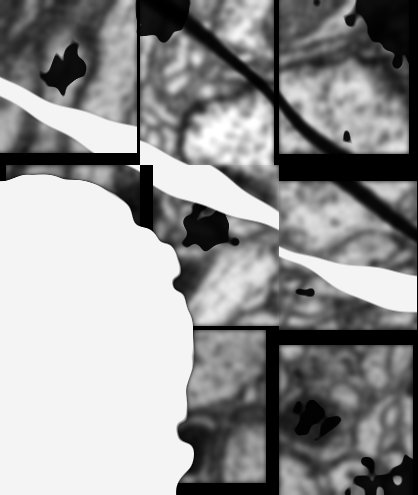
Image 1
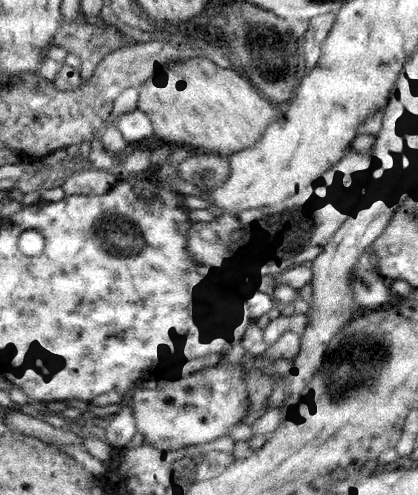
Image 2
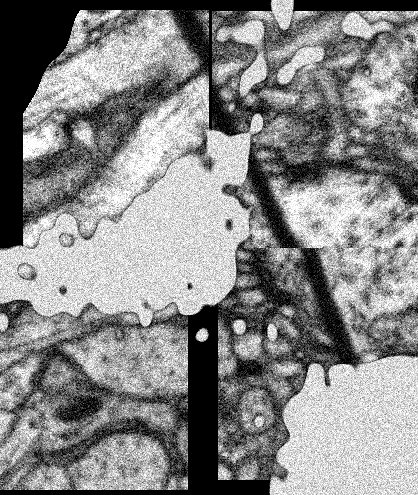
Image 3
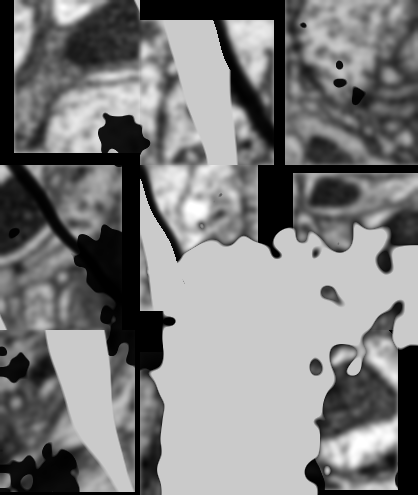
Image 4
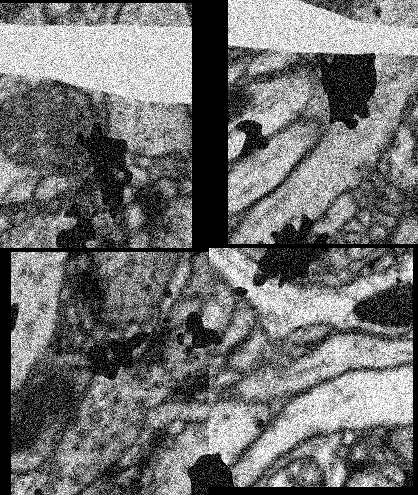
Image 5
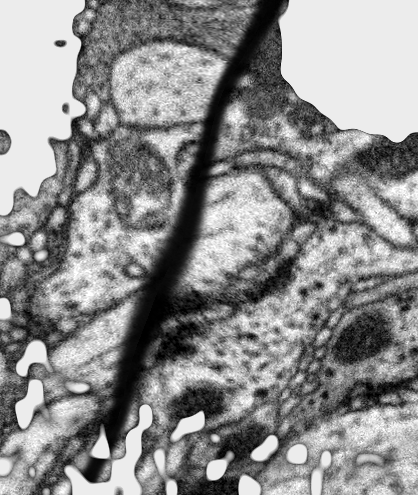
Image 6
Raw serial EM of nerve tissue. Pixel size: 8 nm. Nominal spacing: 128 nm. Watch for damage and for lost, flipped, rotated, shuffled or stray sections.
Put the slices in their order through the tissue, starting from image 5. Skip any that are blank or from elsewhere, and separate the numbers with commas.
5, 6, 4, 2, 3, 1

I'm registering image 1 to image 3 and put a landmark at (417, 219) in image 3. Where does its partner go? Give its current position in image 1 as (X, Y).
(347, 68)

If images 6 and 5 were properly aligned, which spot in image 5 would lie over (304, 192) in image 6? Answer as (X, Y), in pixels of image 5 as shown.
(258, 354)

